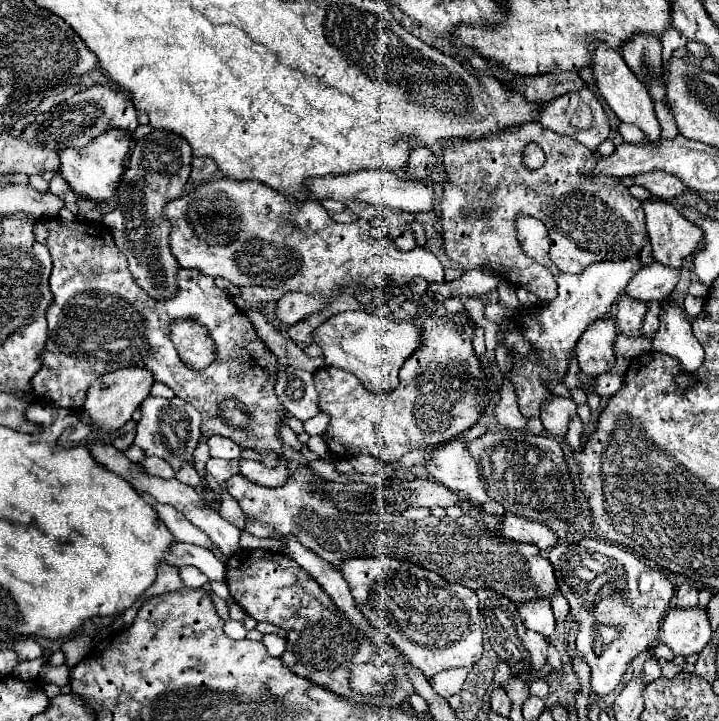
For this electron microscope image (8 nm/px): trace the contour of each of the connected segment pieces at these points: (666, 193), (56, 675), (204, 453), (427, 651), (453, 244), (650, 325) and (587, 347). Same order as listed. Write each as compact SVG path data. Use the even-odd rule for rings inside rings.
M663 170L637 174L637 176L633 176L633 180L635 180L637 186L643 186L653 196L659 196L659 198L665 198L665 200L671 200L671 198L687 192L687 186L679 178L675 178L675 176L671 176Z
M43 666L41 668L41 678L47 680L47 682L55 682L57 686L67 686L67 682L69 682L69 668L67 666L57 666L57 668Z
M205 440L199 442L199 446L197 446L197 450L195 450L195 456L197 456L197 462L199 462L199 466L195 466L195 468L197 468L199 476L203 478L203 476L205 476L205 462L209 460L209 446L207 446Z
M349 558L341 564L341 574L349 582L351 594L355 598L357 608L365 614L365 618L377 626L387 630L389 640L427 676L435 676L441 670L473 666L483 652L481 638L481 620L479 600L475 590L467 586L459 586L455 582L447 582L443 576L433 570L423 570L423 566L415 566L413 562L403 562L397 558Z
M527 122L517 132L503 130L475 142L449 142L441 158L441 164L447 172L445 194L441 200L441 224L447 256L459 262L463 270L489 268L517 286L519 270L547 270L543 264L533 262L533 258L529 258L519 246L517 216L527 214L547 222L551 238L551 260L567 274L581 274L593 262L637 258L647 242L645 214L641 202L633 198L623 184L619 184L619 178L583 176L583 166L593 166L595 162L595 154L587 150L581 142L571 136L555 134L539 126L539 122ZM531 142L539 144L547 158L537 172L529 170L523 164L525 146L529 146Z
M649 302L647 304L647 314L645 314L645 320L643 320L643 334L655 334L659 328L659 322L657 322L657 302Z
M609 318L595 320L585 330L583 338L579 338L575 346L575 354L583 374L597 378L599 374L605 374L615 366L615 352L613 352L615 338L617 328Z

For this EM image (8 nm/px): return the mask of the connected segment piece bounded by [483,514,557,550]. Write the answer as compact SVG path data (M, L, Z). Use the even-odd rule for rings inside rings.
M485 514L485 524L495 534L503 534L503 538L511 538L515 542L531 542L541 550L555 546L557 534L541 522L527 520L523 516L503 514L503 516L489 516Z

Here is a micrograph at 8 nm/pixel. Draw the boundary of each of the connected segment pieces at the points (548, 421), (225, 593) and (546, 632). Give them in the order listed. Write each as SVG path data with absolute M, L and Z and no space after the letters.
M555 396L555 398L551 398L551 402L543 402L541 422L551 436L565 438L565 434L569 430L569 422L575 414L577 414L577 404L573 400Z
M212 581L210 582L210 584L211 584L211 590L215 595L224 599L227 602L227 604L231 604L234 602L234 599L231 597L225 582Z
M527 602L527 604L519 604L517 606L519 618L521 622L533 630L543 634L545 638L549 638L555 630L555 618L553 618L553 610L549 602Z

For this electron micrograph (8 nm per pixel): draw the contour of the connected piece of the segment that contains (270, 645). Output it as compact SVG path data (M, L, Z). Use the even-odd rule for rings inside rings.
M271 634L271 636L263 636L263 644L265 644L265 648L267 648L267 652L271 654L271 656L281 656L283 654L283 650L285 650L285 638L279 638L279 636L275 636L275 634Z

